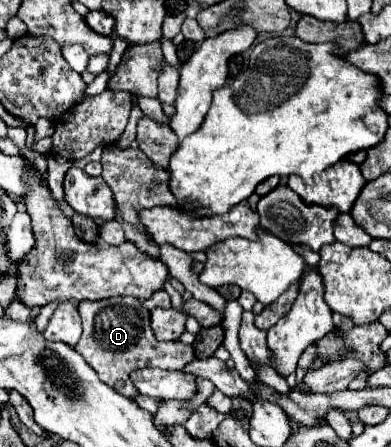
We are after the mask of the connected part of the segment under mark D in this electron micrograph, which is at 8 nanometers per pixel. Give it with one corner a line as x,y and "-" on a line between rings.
116,297
102,301
82,301
78,305
82,317
82,337
74,349
98,373
98,377
124,397
136,397
138,391
130,381
130,373
140,367
182,369
194,359
194,349
180,341
162,343
150,329
150,311
136,297

